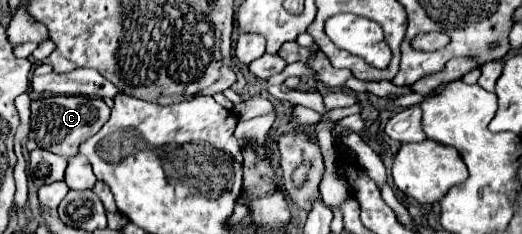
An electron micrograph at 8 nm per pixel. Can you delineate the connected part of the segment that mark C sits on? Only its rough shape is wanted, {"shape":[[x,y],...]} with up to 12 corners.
{"shape":[[102,99],[32,101],[30,139],[74,157],[110,117]]}

